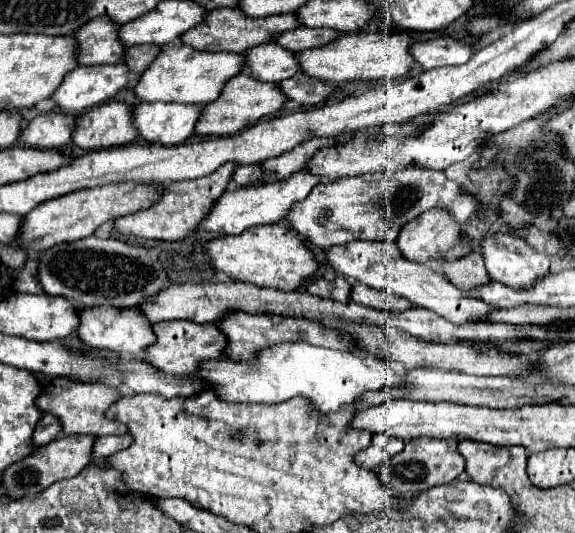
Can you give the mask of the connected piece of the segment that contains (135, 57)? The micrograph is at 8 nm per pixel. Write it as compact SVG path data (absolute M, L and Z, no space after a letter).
M135 45L135 47L125 49L123 63L129 67L131 73L143 73L147 69L147 65L155 59L157 53L159 53L159 47L153 47L153 45Z

